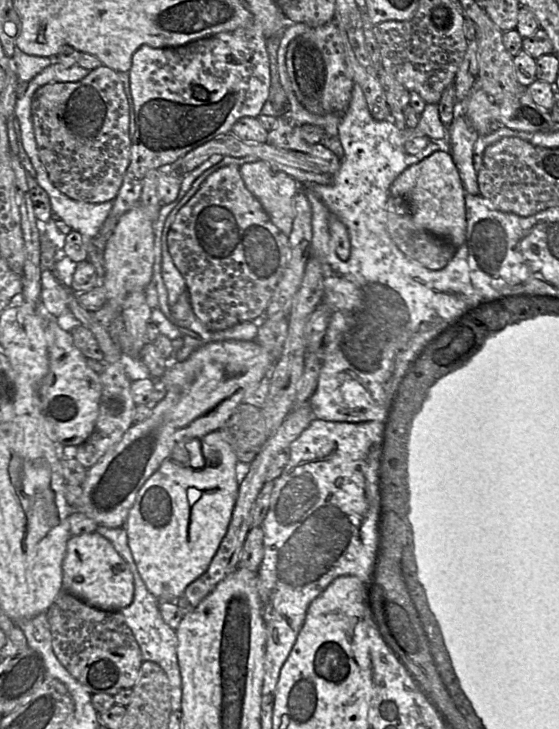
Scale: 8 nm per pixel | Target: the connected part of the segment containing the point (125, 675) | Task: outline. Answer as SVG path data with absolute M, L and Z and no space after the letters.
M62 590L46 611L52 635L52 648L57 659L91 694L115 695L122 689L132 689L137 681L143 659L132 630L120 610L102 610L76 595Z

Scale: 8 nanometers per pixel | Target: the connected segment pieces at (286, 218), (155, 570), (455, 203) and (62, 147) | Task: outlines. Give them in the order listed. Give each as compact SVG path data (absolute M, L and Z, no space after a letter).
M263 160L243 164L240 174L272 223L288 237L294 220L294 198L300 185L287 173Z
M220 430L206 434L201 444L203 453L219 452L220 460L210 463L205 458L204 466L190 467L172 458L165 459L138 491L125 523L128 545L138 572L147 589L159 602L175 602L186 587L208 569L228 530L238 497L241 470L249 466L238 461Z
M436 151L407 167L392 182L389 196L406 202L414 224L449 242L456 249L466 241L465 190L449 152Z
M102 65L80 81L45 84L32 97L31 115L39 156L53 185L77 201L113 201L131 159L129 107L118 73Z

